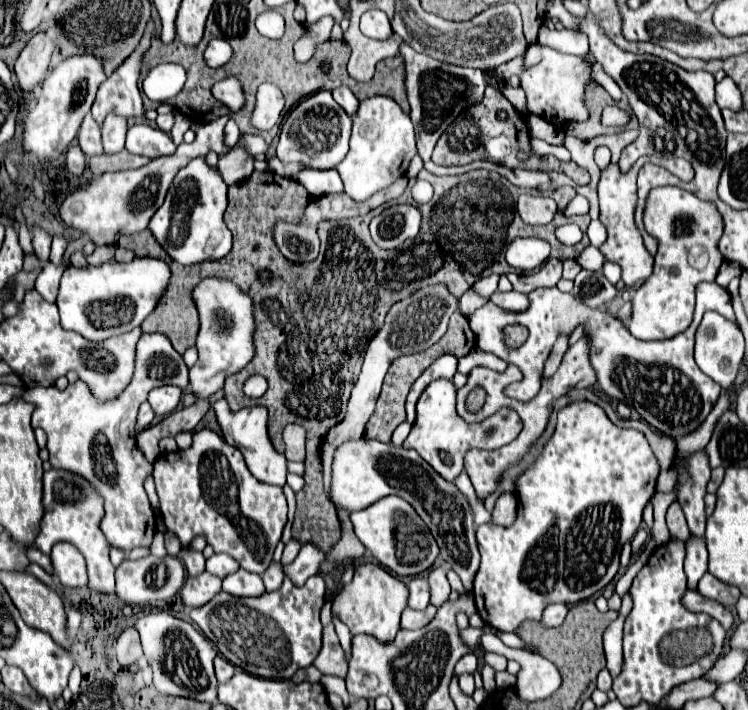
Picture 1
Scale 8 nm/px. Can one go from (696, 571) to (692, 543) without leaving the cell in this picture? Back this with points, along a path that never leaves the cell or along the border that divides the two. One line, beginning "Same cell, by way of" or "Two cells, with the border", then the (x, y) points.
Same cell, by way of (695, 564)

